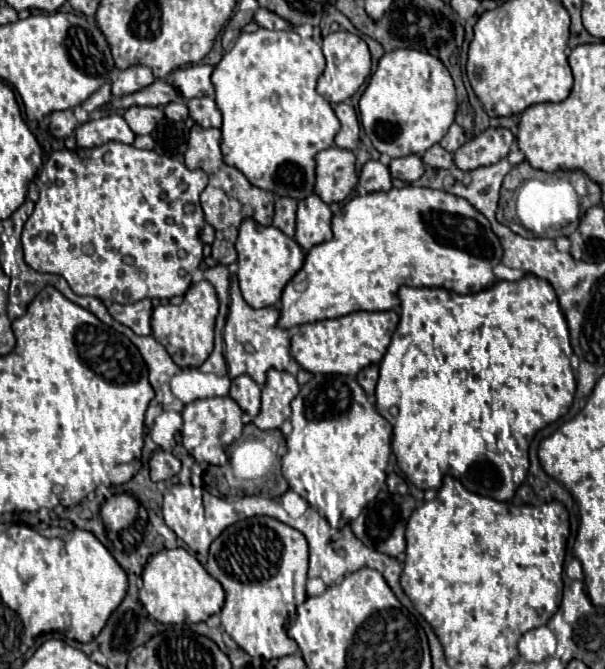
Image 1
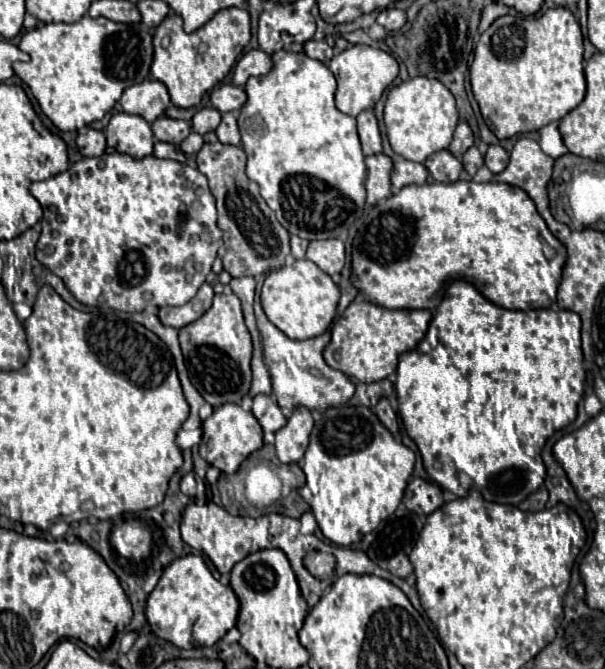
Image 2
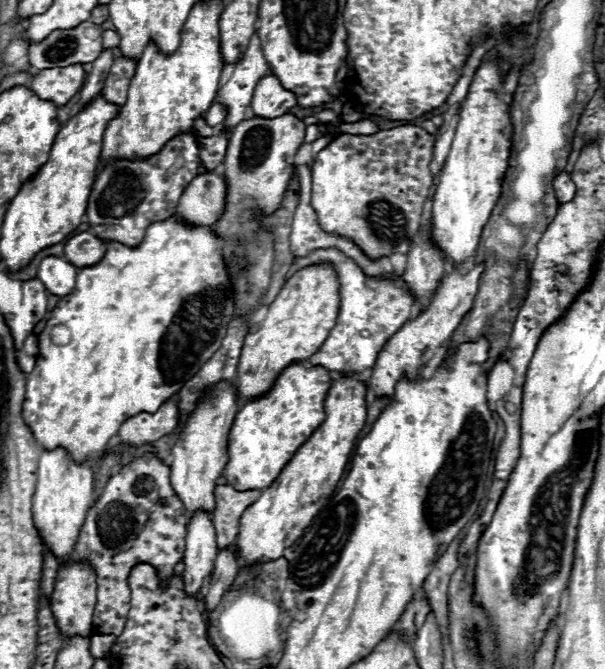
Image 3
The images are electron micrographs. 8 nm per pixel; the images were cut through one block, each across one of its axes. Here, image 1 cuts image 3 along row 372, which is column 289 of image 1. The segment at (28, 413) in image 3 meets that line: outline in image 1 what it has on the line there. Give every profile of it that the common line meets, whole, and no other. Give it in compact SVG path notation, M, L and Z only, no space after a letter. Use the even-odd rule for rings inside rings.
M258 28L256 32L252 34L240 34L234 42L234 46L222 56L220 64L214 66L214 72L212 72L212 84L214 84L214 92L216 92L216 106L218 110L222 112L222 142L220 142L220 148L222 148L222 156L224 156L224 162L228 166L234 166L238 168L254 186L258 188L264 188L264 190L270 190L278 196L292 196L296 200L300 198L306 198L308 194L314 192L314 156L320 152L320 150L326 150L330 146L334 146L334 136L336 132L340 130L340 122L332 110L332 106L316 92L316 80L320 78L320 74L324 72L324 54L320 50L320 44L312 38L300 38L296 32L292 30L280 30L280 32L272 32L272 30L264 30L264 28Z

